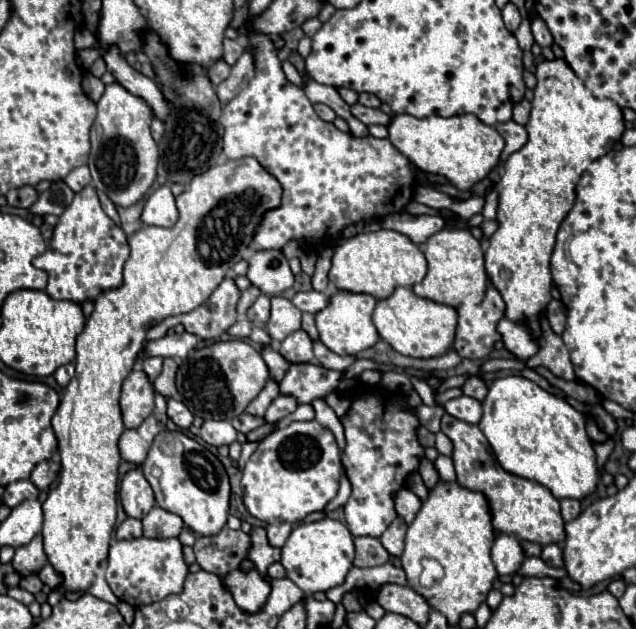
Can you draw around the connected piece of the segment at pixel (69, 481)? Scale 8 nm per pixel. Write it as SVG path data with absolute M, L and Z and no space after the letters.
M243 157L243 159L227 159L223 165L209 167L203 175L195 175L195 179L187 185L187 189L175 199L179 209L179 219L173 227L143 227L137 233L127 237L127 243L131 247L131 257L127 259L123 267L125 283L121 281L119 287L103 291L95 299L95 309L91 317L85 323L85 329L77 337L77 359L75 359L75 377L67 385L61 405L57 413L53 415L53 431L59 441L59 453L61 453L61 475L59 483L53 491L49 491L47 501L43 503L43 543L49 563L65 577L63 589L67 591L85 591L99 571L99 565L107 559L109 551L109 539L115 525L115 509L117 509L117 469L119 469L119 437L125 431L119 411L119 395L121 385L127 379L127 375L133 371L135 363L143 355L145 349L145 333L155 325L161 323L167 317L183 315L199 307L209 299L209 295L215 291L215 287L225 279L227 265L211 265L207 263L199 251L197 251L197 229L201 225L201 219L221 201L221 199L233 199L235 195L241 195L243 191L251 189L255 197L263 197L263 211L277 209L281 203L281 185L279 181L255 159L255 157Z

